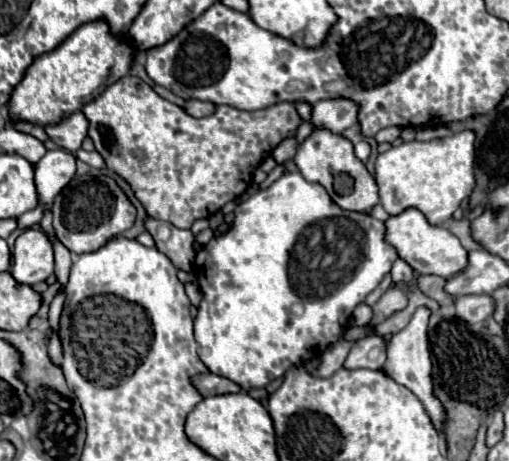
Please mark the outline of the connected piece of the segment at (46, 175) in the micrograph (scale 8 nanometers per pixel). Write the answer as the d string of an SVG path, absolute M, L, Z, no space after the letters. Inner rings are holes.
M53 149L47 151L41 161L35 163L35 187L37 187L37 207L23 213L17 223L19 229L31 227L43 219L47 211L53 209L53 199L71 183L77 173L77 159L75 155Z

